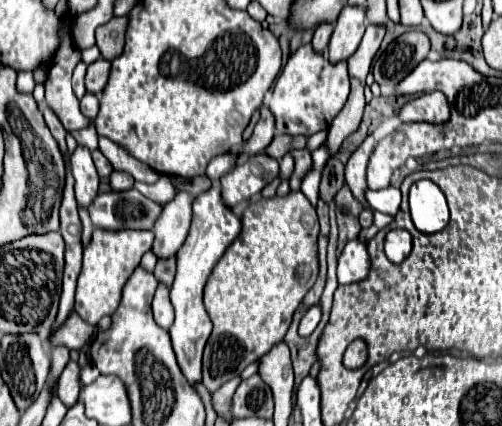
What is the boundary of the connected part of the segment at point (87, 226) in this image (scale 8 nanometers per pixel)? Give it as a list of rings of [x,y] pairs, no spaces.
[[[78,209],[80,211],[80,219],[82,219],[82,245],[86,247],[88,243],[90,243],[90,239],[92,239],[92,231],[94,231],[94,223],[92,223],[92,219],[90,219],[90,215],[88,215],[88,211],[86,209]]]

